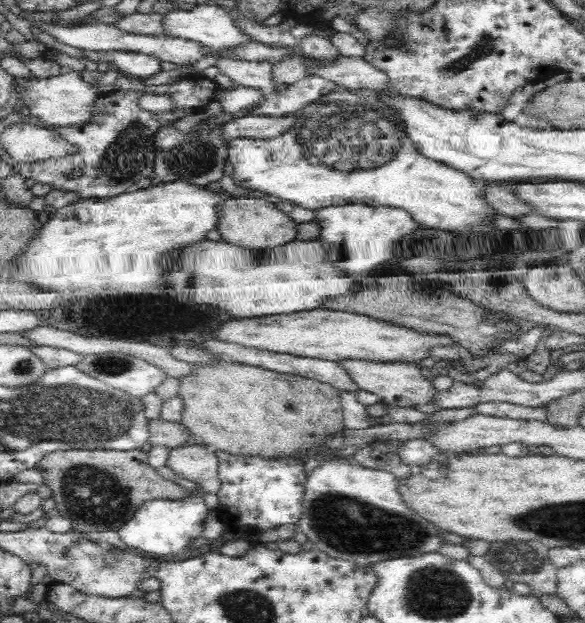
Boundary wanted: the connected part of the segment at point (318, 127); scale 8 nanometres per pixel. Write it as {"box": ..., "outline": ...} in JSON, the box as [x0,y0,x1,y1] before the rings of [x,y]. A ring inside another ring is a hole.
{"box":[227,86,491,232],"outline":[[[336,86],[333,92],[323,96],[320,100],[317,100],[314,104],[309,104],[302,111],[299,111],[299,121],[294,124],[291,129],[288,130],[284,136],[273,137],[270,140],[254,140],[254,139],[236,139],[230,142],[228,148],[227,158],[233,165],[235,173],[232,176],[235,185],[243,187],[245,189],[251,189],[251,191],[259,191],[269,196],[277,196],[283,200],[289,200],[301,208],[307,210],[317,210],[319,207],[326,206],[343,206],[346,204],[364,204],[371,208],[379,206],[387,206],[391,208],[401,208],[405,212],[410,213],[410,217],[422,226],[433,226],[433,228],[441,228],[441,230],[459,230],[459,232],[469,232],[471,228],[477,230],[491,230],[487,228],[483,222],[481,222],[481,216],[485,212],[491,212],[487,210],[486,200],[482,200],[483,187],[478,182],[473,182],[473,179],[467,177],[467,175],[447,166],[439,163],[435,160],[429,160],[427,157],[421,156],[418,150],[415,150],[415,146],[411,143],[410,138],[407,138],[407,133],[403,131],[403,124],[399,124],[397,117],[393,115],[393,111],[389,109],[383,109],[383,105],[377,101],[376,95],[371,95],[367,98],[365,91],[353,91],[350,89],[343,89]]]}

